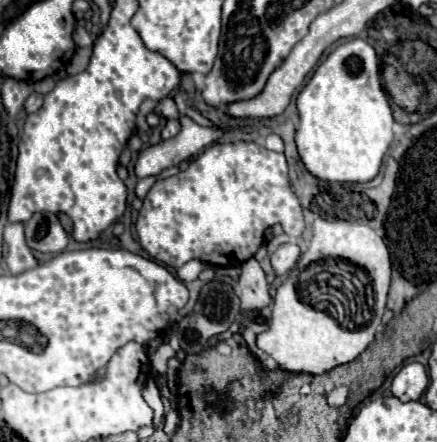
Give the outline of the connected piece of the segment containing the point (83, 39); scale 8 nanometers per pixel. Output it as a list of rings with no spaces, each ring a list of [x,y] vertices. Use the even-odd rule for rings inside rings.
[[[77,25],[73,33],[73,40],[77,47],[91,47],[93,44],[92,36],[81,25]]]

